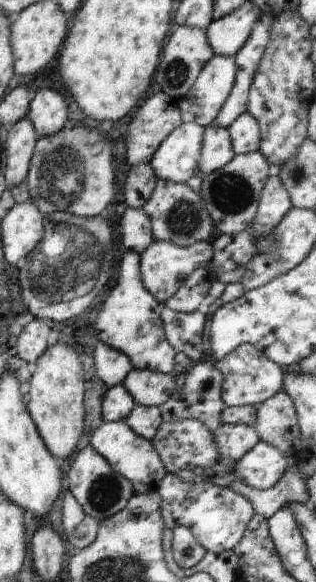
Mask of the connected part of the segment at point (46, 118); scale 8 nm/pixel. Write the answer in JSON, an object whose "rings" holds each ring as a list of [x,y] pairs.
{"rings":[[[51,89],[37,91],[26,117],[33,123],[37,138],[53,135],[68,126],[67,105],[61,95]]]}

